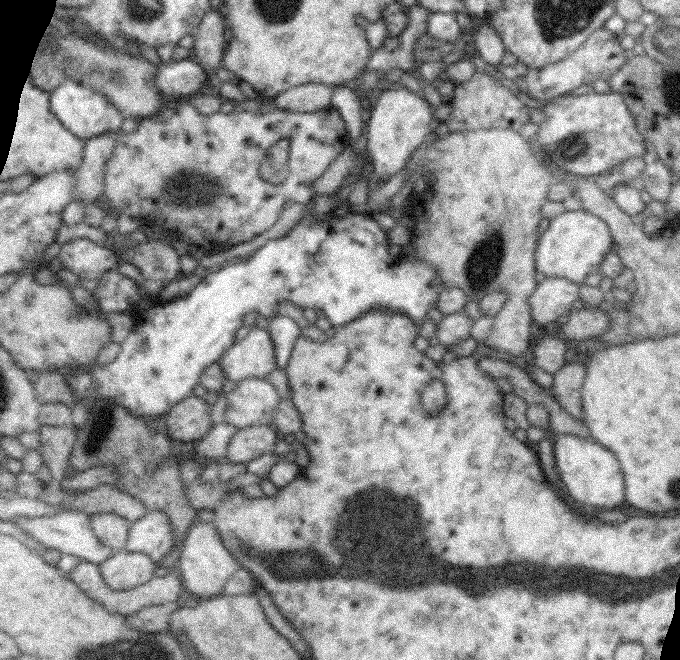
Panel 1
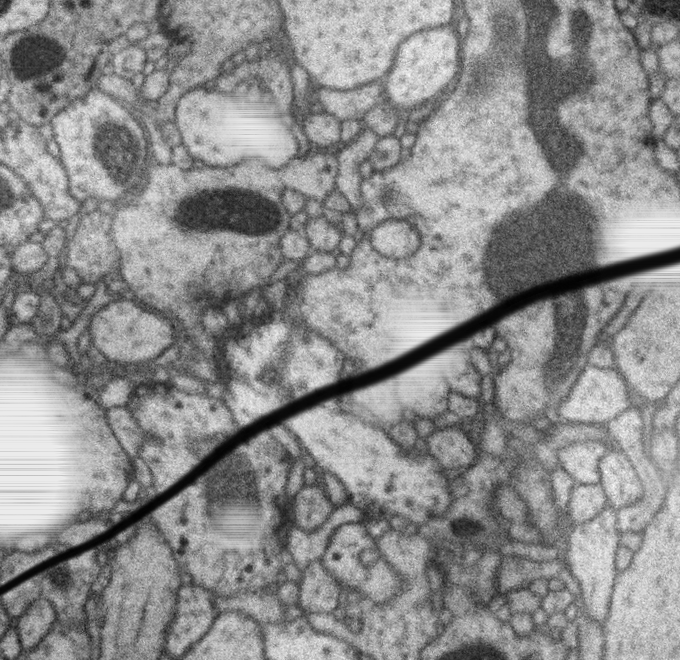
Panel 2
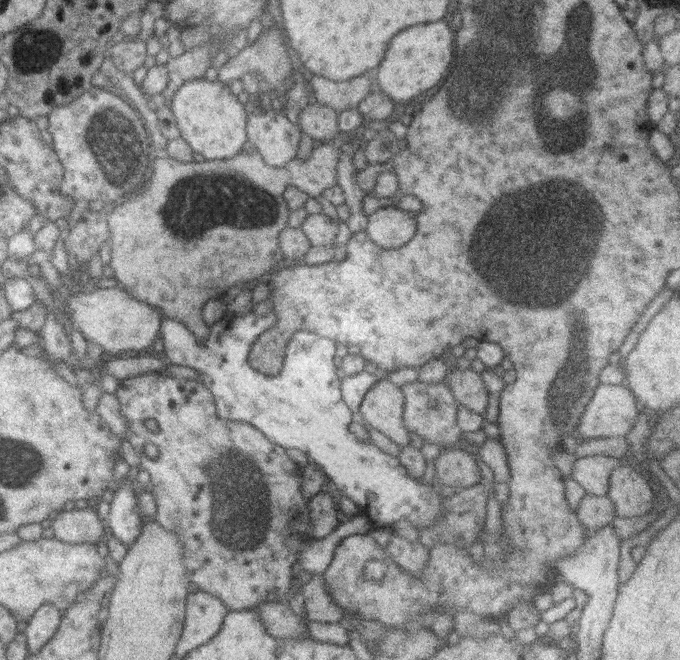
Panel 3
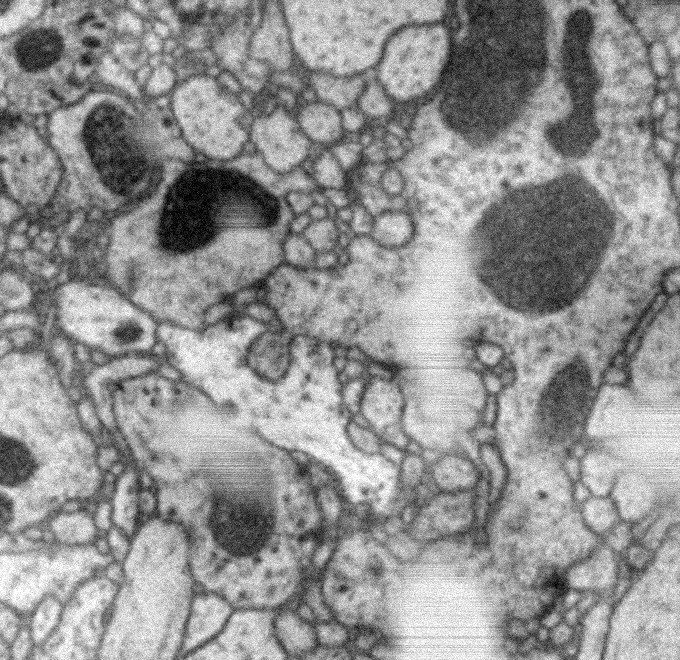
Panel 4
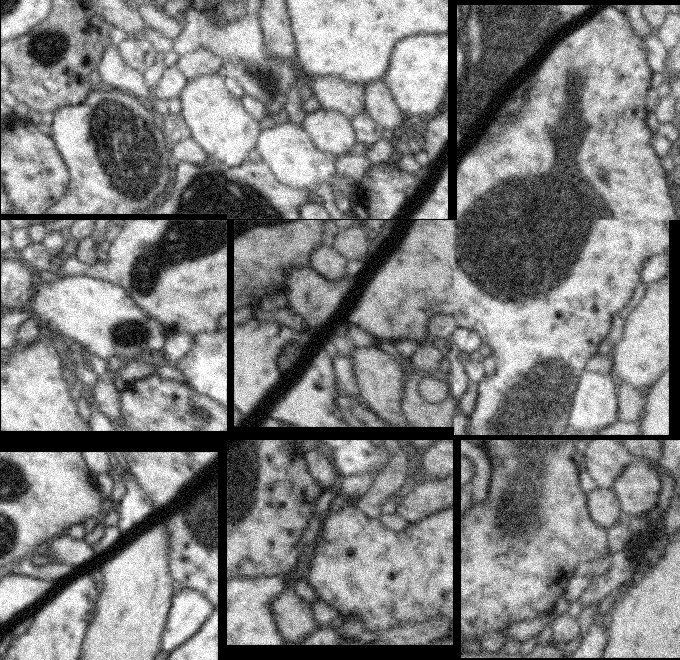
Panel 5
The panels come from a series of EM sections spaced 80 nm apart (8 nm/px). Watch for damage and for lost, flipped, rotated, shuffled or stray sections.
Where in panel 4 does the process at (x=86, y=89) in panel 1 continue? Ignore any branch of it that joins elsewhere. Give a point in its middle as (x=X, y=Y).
(x=210, y=613)

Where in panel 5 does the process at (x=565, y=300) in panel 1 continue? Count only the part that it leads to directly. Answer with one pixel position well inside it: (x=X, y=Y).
(x=288, y=149)

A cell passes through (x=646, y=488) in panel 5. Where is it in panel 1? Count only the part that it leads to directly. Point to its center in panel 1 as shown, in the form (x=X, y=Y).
(x=125, y=570)

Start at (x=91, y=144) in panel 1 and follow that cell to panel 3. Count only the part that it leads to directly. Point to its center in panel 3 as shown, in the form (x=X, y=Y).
(x=281, y=622)

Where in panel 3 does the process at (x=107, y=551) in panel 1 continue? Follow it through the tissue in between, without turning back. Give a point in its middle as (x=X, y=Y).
(x=595, y=569)

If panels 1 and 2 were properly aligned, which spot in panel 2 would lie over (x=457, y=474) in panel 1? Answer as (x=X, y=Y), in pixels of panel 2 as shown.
(x=462, y=197)

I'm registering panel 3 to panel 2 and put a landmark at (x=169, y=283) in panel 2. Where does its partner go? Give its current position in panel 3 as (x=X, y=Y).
(x=164, y=272)

